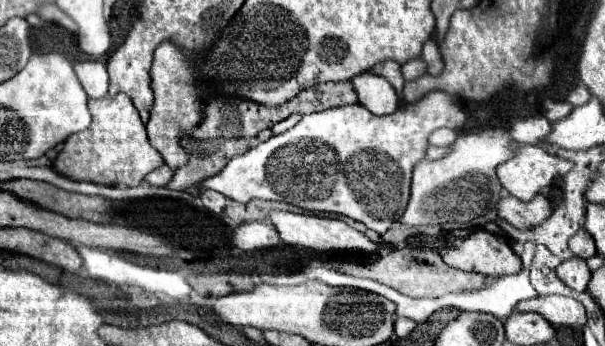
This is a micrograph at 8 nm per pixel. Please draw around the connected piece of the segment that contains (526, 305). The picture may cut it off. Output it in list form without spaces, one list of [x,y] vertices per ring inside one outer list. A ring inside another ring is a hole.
[[[546,295],[522,301],[516,305],[516,311],[532,311],[546,317],[552,325],[566,325],[566,327],[582,327],[586,325],[586,311],[582,303],[572,297],[564,295]]]

